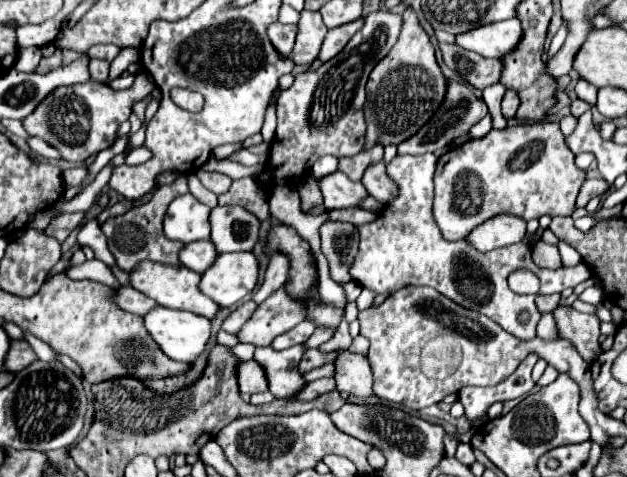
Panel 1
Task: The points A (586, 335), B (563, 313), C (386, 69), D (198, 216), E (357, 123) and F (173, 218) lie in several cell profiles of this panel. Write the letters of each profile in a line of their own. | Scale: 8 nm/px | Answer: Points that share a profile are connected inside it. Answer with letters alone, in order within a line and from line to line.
A B
C
D F
E

